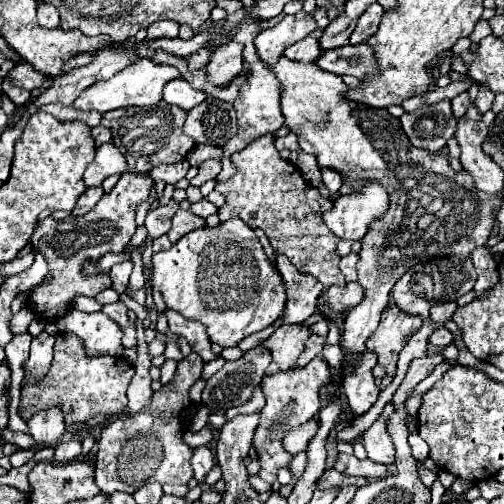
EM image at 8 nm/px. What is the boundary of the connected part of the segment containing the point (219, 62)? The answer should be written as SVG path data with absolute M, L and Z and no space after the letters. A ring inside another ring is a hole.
M228 41L212 53L206 65L208 79L214 85L226 85L230 79L234 79L242 71L242 65L244 65L242 45L238 45L236 41Z

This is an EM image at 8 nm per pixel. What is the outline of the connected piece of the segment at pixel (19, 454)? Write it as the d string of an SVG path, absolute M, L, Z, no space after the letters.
M19 450L9 456L12 467L18 468L26 464L35 454L35 450Z

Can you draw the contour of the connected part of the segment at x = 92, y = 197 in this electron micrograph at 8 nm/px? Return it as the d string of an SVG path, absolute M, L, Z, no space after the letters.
M90 187L90 189L86 189L86 191L78 197L78 201L76 201L74 209L72 209L72 215L78 217L78 215L84 215L86 211L90 211L90 209L100 201L102 195L104 195L102 187Z

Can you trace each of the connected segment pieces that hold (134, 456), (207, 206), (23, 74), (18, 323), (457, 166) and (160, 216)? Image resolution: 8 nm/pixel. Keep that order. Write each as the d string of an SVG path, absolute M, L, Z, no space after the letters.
M190 353L178 363L174 379L152 395L148 407L134 415L124 415L114 419L102 429L100 451L96 453L96 485L104 495L122 491L134 493L146 483L188 483L192 479L190 457L192 449L182 441L186 427L182 425L182 409L190 405L188 389L200 379L202 357Z
M202 199L202 201L198 201L198 203L192 203L192 207L190 207L190 211L194 213L194 215L198 215L198 217L210 217L210 215L214 215L218 209L216 209L216 205L212 205L208 199Z
M18 63L10 73L8 73L8 77L12 79L12 83L16 85L16 87L22 87L22 89L28 89L28 91L32 91L32 89L40 89L44 83L46 83L46 79L48 77L44 77L42 73L38 73L32 65L28 65L28 63Z
M26 307L14 314L10 322L10 330L12 333L25 333L28 331L28 326L34 319L34 311Z
M455 137L448 140L447 147L449 150L448 157L450 159L452 169L454 169L454 171L460 171L460 169L462 169L462 165L459 160L461 152Z
M170 199L168 205L162 205L154 211L148 213L146 217L146 229L148 229L148 239L156 239L164 233L170 231L170 219L174 217L174 213L180 209L180 203L176 199Z

